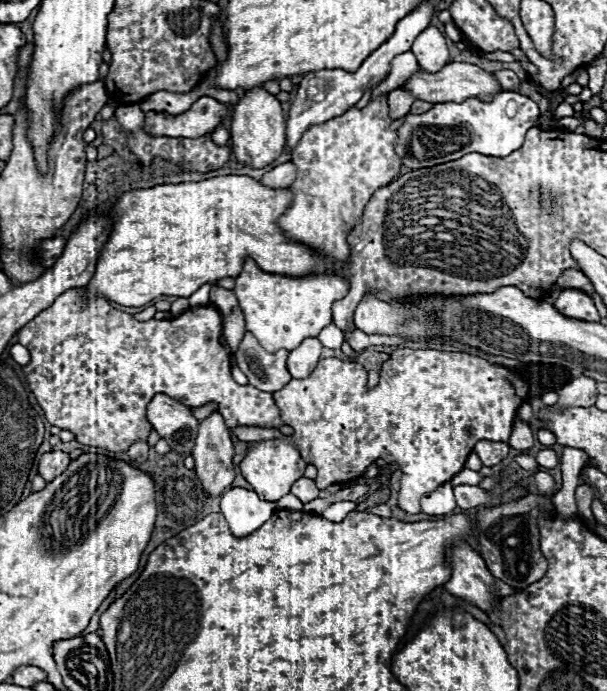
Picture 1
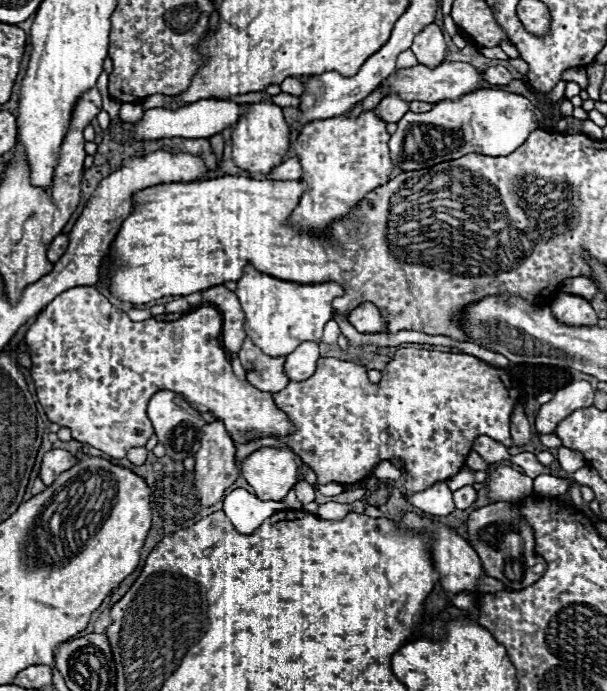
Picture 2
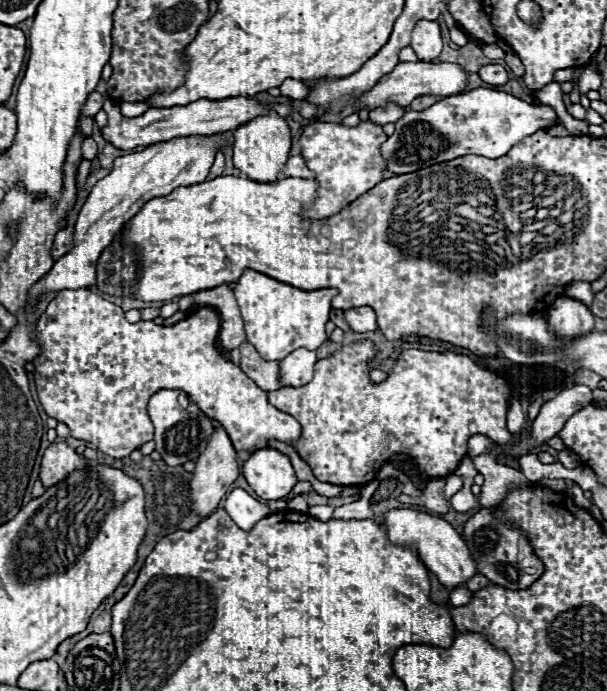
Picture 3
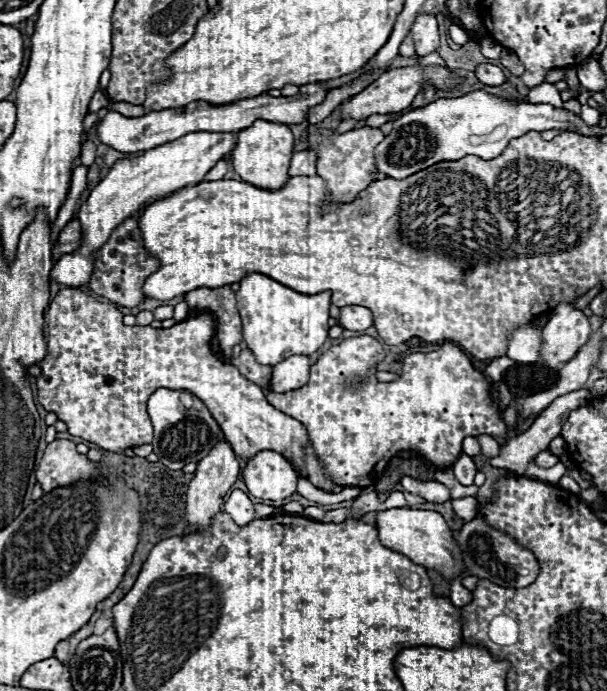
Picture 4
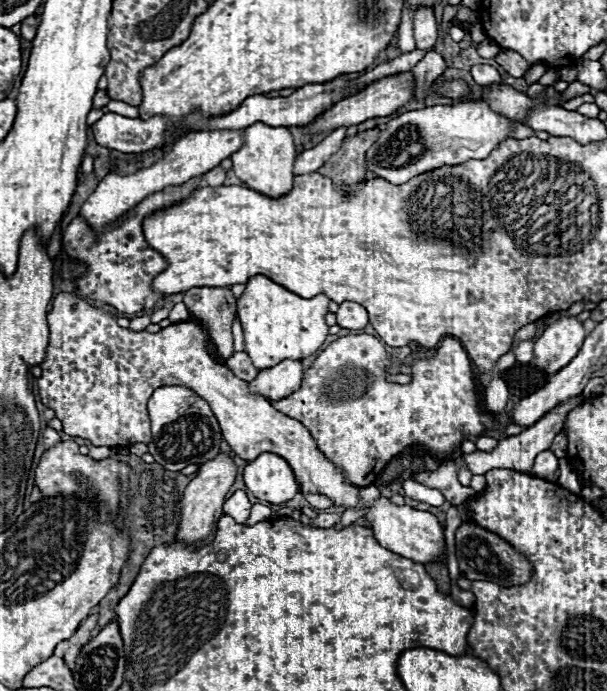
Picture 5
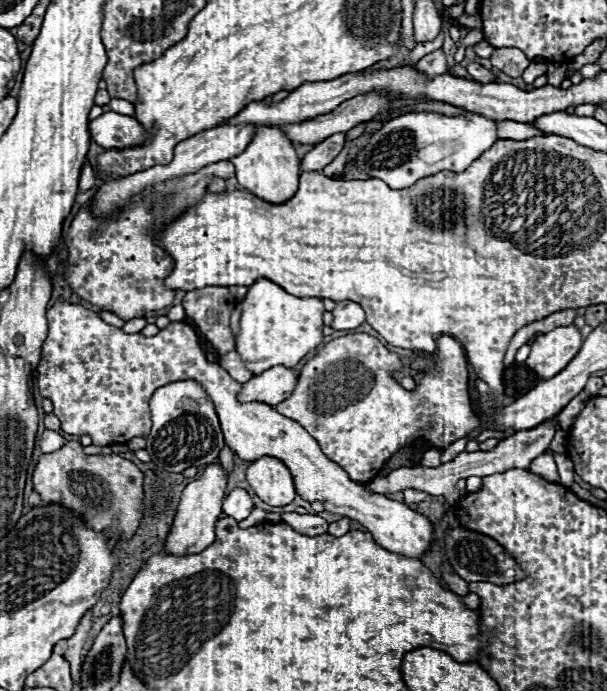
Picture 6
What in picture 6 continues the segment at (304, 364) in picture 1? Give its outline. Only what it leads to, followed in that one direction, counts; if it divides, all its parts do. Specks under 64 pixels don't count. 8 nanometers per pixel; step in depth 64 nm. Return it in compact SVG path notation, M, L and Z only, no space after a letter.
M284 366L268 368L242 386L240 400L242 402L260 400L270 406L276 406L292 394L296 380L298 380L298 374L294 372L294 368L284 368Z

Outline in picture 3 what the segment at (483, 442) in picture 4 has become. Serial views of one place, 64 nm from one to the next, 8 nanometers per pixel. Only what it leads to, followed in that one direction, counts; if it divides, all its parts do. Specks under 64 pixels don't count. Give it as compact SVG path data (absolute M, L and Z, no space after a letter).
M494 454L472 456L472 464L484 476L484 484L480 492L480 504L484 508L498 505L513 488L518 490L532 485L532 482L522 472L498 464Z

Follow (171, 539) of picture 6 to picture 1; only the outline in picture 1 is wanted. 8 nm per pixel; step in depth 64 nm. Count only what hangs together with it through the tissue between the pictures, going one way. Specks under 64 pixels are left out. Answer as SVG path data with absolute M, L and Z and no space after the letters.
M218 412L200 420L198 438L192 450L196 460L196 474L210 496L222 494L226 486L232 484L234 472L234 446L230 440L230 430Z

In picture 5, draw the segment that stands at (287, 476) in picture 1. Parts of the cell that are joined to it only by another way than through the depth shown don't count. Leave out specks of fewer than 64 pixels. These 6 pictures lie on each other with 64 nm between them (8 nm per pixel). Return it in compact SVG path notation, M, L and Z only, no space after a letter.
M270 452L248 462L244 468L244 482L256 498L270 504L288 502L298 492L298 482L288 462Z

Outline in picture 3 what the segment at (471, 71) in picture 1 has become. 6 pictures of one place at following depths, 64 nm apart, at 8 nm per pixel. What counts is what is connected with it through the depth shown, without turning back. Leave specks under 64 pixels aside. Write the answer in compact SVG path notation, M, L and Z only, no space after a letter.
M406 62L406 64L398 64L390 74L382 76L378 80L378 84L366 92L362 98L356 100L356 110L370 106L370 110L384 106L386 102L396 102L400 106L408 106L414 98L420 96L456 96L460 92L464 92L468 84L468 72L460 66L460 64L452 64L452 62L440 62L440 64L426 64L426 62Z

